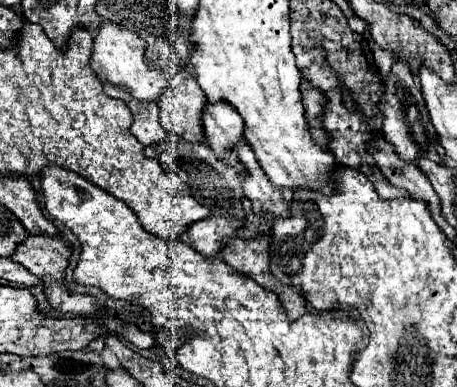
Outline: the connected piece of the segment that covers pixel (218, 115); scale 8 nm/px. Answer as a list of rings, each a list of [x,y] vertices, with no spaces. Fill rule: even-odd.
[[[207,104],[203,110],[203,130],[217,158],[223,158],[233,144],[245,140],[245,122],[229,104]]]

